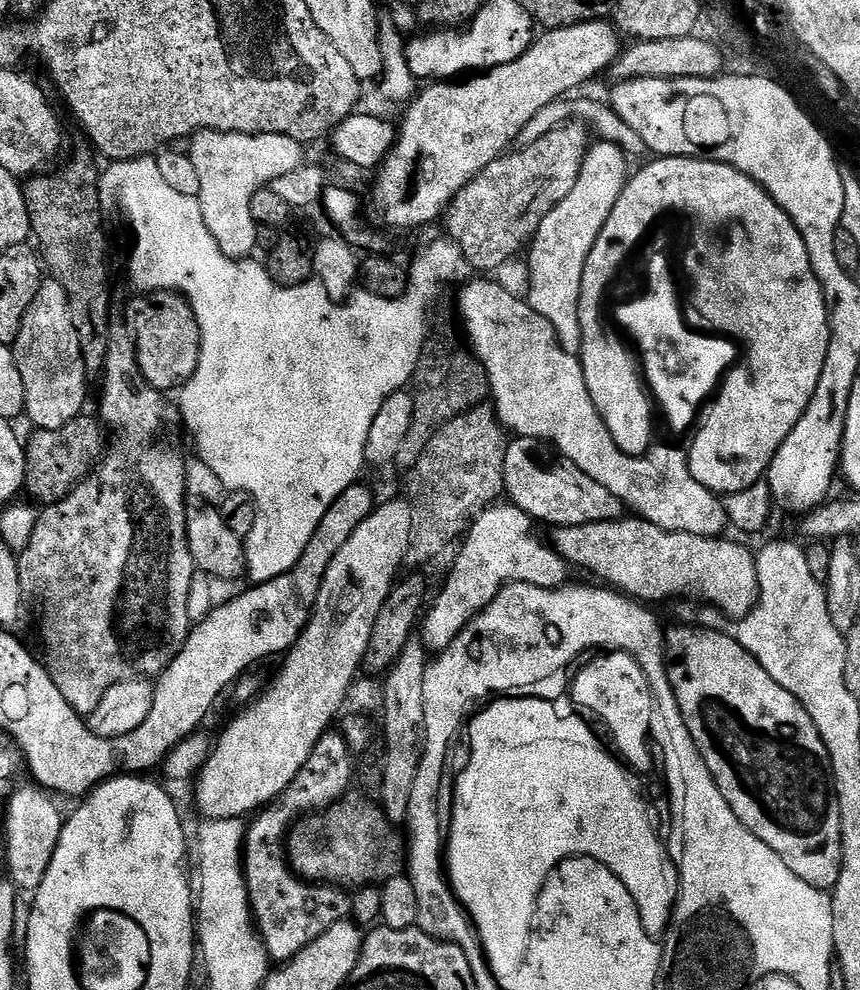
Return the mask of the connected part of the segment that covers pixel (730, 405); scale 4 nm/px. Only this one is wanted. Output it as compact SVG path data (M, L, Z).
M665 156L653 161L653 164L645 163L641 172L631 173L610 218L602 226L590 250L582 274L580 334L604 334L600 332L600 312L596 312L596 284L600 284L600 276L604 276L604 272L612 272L612 268L624 260L624 252L636 244L636 236L644 232L644 224L648 224L660 208L684 208L684 212L700 216L704 224L732 224L732 244L728 244L728 276L732 276L732 284L736 284L740 304L736 304L736 312L720 312L720 308L712 308L712 320L716 320L716 324L728 324L732 332L744 332L744 340L748 340L748 372L744 372L744 380L740 380L740 376L732 376L732 380L728 380L728 388L724 388L724 396L720 396L722 390L710 390L695 409L695 419L700 419L702 426L696 432L694 475L696 481L714 493L741 492L751 484L761 483L774 454L807 410L818 386L818 378L822 378L830 335L828 305L824 303L824 291L810 266L802 234L761 184L729 164L713 160Z

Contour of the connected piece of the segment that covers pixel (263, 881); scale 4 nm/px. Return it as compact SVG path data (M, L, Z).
M329 730L321 736L314 746L303 770L297 774L296 781L291 784L281 796L277 796L271 804L251 817L244 833L244 851L242 853L242 867L244 870L244 885L248 887L248 902L252 905L252 919L264 949L268 952L268 959L272 962L287 962L293 960L302 949L314 938L326 934L330 926L339 920L349 919L352 901L347 891L331 886L321 886L315 882L300 879L292 870L286 855L286 841L289 831L297 820L315 814L335 804L349 791L354 784L354 763L352 764L353 749L339 731Z

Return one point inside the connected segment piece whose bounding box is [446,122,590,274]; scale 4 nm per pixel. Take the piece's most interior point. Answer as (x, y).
(500, 210)

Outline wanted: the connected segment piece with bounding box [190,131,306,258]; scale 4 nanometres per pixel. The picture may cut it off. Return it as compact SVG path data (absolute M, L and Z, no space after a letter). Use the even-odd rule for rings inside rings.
M198 132L191 137L190 155L194 162L194 170L198 170L198 186L200 187L200 210L204 225L210 230L214 242L218 242L220 252L232 258L236 252L236 228L249 227L248 200L254 198L259 188L271 185L274 178L282 172L289 172L305 163L305 149L294 138L280 134L262 134L257 136L241 132Z

